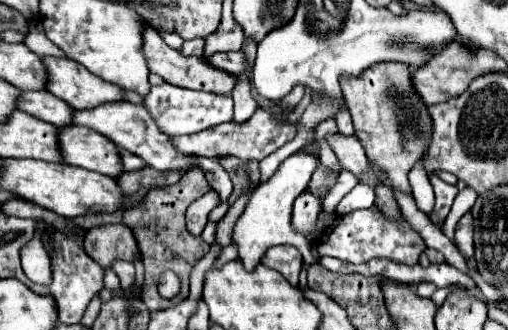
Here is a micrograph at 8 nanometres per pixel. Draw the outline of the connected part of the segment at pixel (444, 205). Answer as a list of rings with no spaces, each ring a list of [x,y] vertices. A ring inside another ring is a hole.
[[[437,175],[431,177],[431,185],[435,189],[435,211],[433,211],[431,219],[433,219],[433,223],[443,225],[443,221],[445,221],[445,217],[453,205],[453,199],[459,191],[455,185],[447,185],[445,181],[441,181]]]

